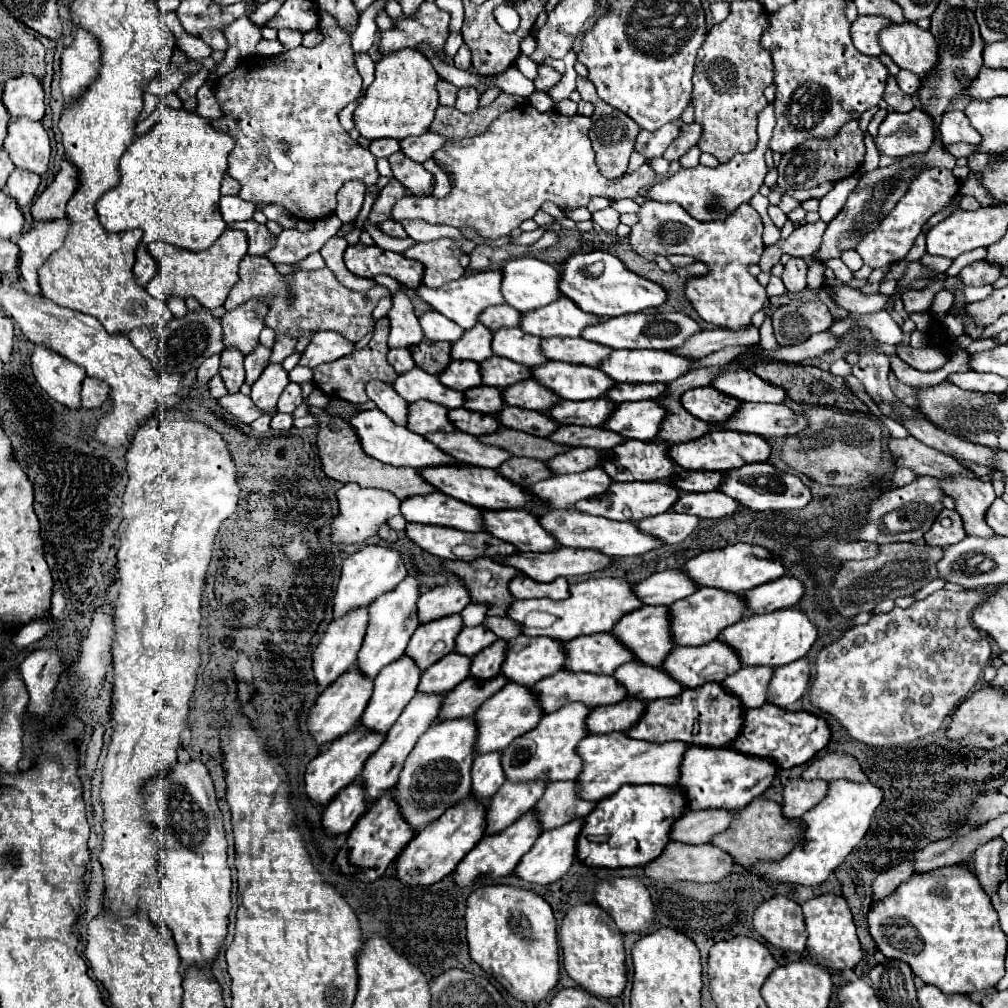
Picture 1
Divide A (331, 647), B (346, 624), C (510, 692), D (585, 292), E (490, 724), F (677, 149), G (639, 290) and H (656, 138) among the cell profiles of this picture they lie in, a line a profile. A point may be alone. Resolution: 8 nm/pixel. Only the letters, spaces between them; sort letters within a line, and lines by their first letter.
A B
C E
D G
F
H

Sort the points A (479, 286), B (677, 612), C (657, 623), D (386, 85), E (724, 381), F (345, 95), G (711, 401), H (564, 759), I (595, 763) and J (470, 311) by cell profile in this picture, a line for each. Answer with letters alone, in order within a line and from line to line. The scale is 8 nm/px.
A J
B
C
D
E
F
G
H
I

